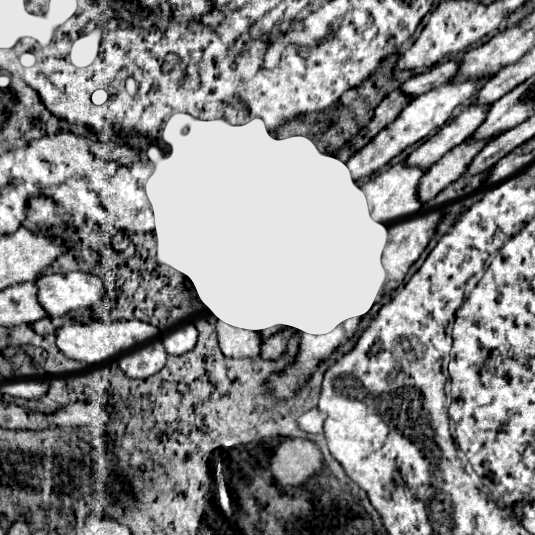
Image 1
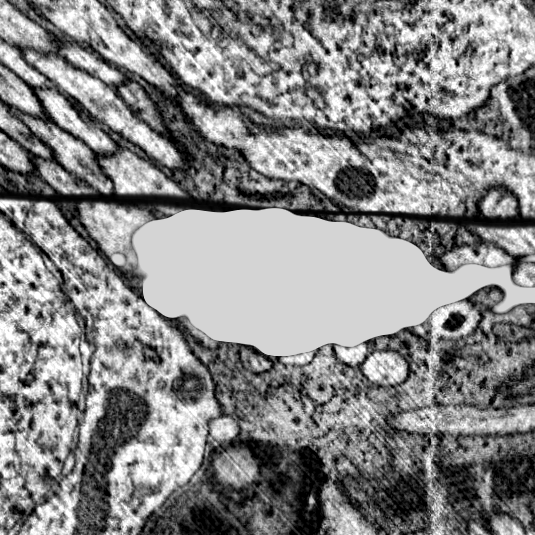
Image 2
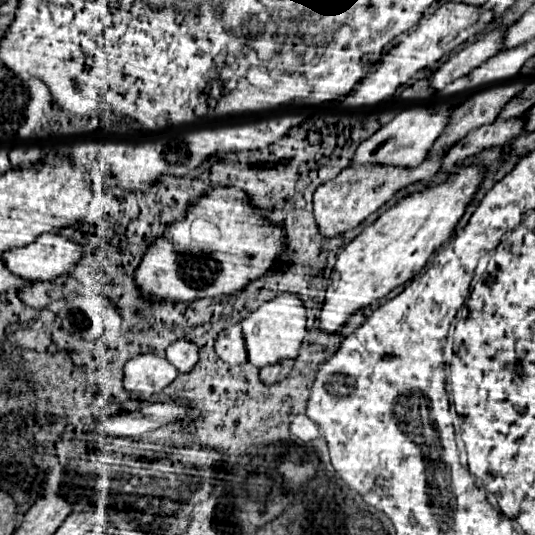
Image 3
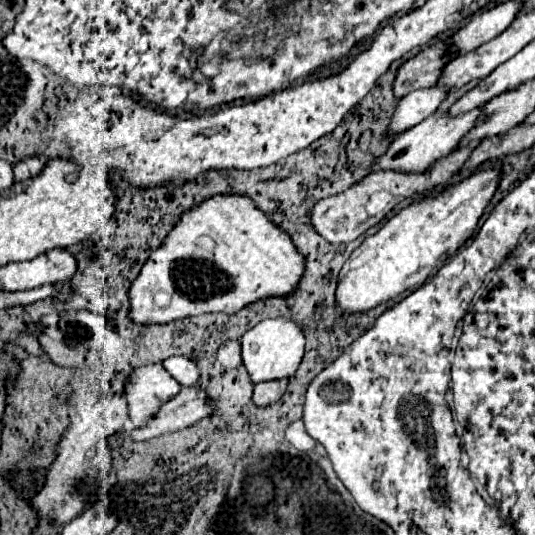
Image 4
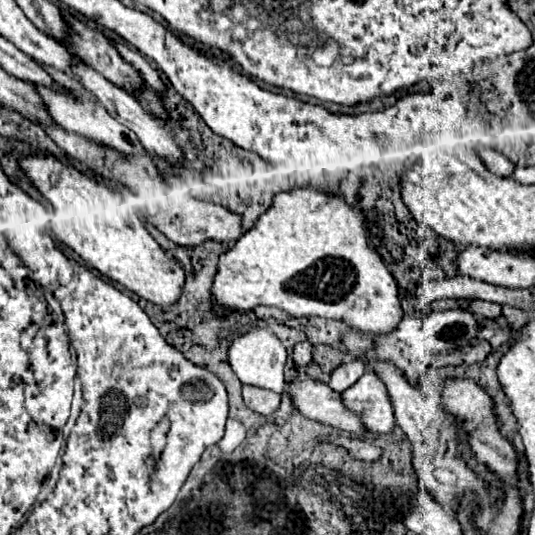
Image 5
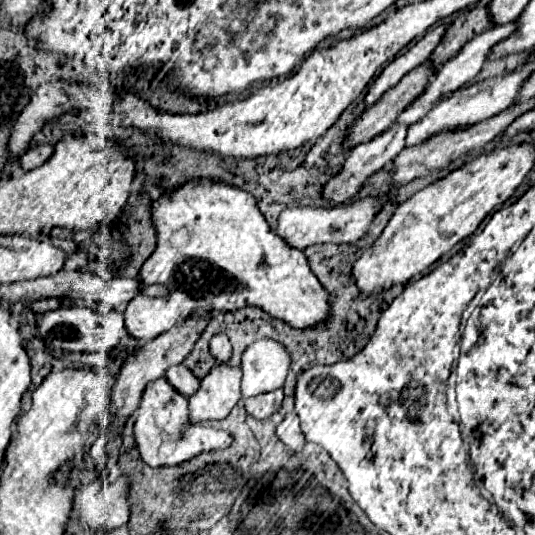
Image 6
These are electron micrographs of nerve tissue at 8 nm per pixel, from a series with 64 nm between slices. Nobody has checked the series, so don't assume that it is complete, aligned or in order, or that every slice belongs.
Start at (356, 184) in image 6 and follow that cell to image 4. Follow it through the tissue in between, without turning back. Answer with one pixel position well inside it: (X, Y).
(410, 111)

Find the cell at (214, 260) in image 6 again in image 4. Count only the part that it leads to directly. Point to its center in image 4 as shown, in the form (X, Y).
(223, 256)

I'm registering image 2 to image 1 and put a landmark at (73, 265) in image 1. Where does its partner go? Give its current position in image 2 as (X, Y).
(465, 240)

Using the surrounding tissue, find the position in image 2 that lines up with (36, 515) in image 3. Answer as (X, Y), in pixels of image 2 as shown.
(498, 513)

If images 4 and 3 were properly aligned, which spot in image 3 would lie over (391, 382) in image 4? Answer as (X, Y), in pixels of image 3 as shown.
(390, 373)

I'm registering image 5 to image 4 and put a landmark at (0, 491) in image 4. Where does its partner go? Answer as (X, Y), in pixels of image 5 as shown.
(527, 492)

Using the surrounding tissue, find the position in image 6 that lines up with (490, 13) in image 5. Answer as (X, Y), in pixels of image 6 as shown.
(51, 14)

